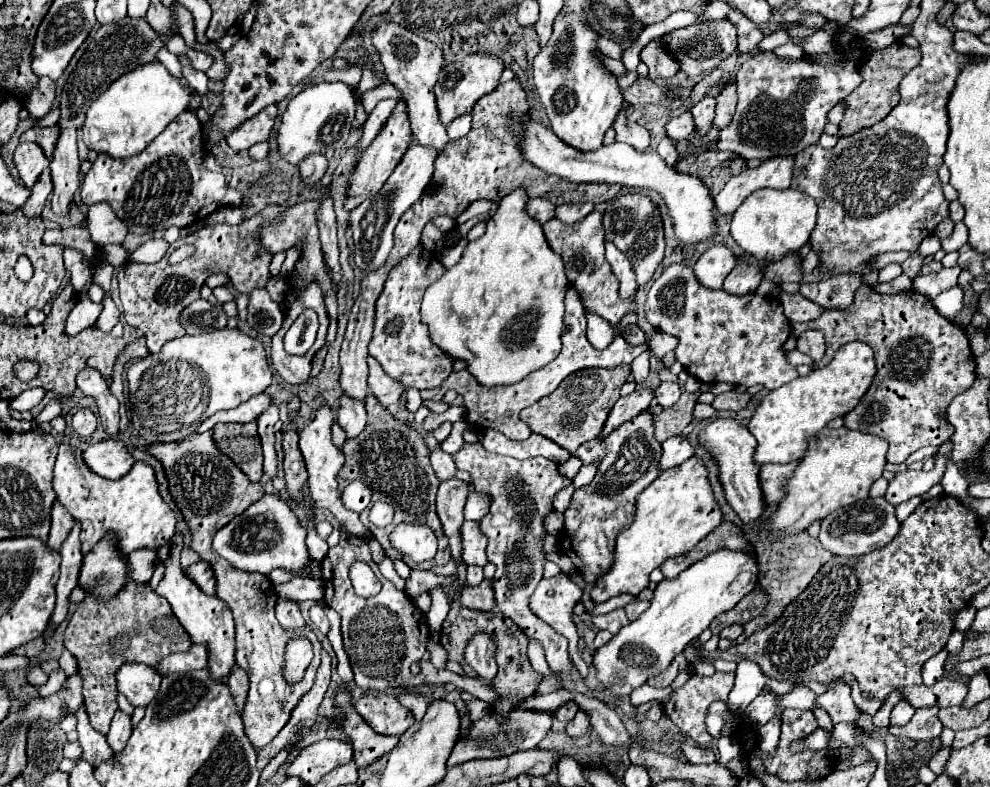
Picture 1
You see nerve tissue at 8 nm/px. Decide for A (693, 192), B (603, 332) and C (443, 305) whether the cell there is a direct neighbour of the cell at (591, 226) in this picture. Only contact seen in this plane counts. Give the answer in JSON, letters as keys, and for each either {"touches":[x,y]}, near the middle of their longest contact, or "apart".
{"A":"apart","B":{"touches":[604,317]},"C":{"touches":[556,253]}}

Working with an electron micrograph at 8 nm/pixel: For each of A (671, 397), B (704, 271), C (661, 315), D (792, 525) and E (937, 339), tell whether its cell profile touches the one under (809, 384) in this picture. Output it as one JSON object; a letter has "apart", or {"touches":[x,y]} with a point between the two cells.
{"A":"apart","B":"apart","C":{"touches":[785,383]},"D":{"touches":[808,442]},"E":{"touches":[875,366]}}

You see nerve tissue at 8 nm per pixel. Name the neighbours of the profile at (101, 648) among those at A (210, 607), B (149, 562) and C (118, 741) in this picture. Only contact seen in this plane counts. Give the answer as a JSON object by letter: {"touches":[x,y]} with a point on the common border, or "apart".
{"A":{"touches":[175,615]},"B":{"touches":[139,582]},"C":{"touches":[111,721]}}

